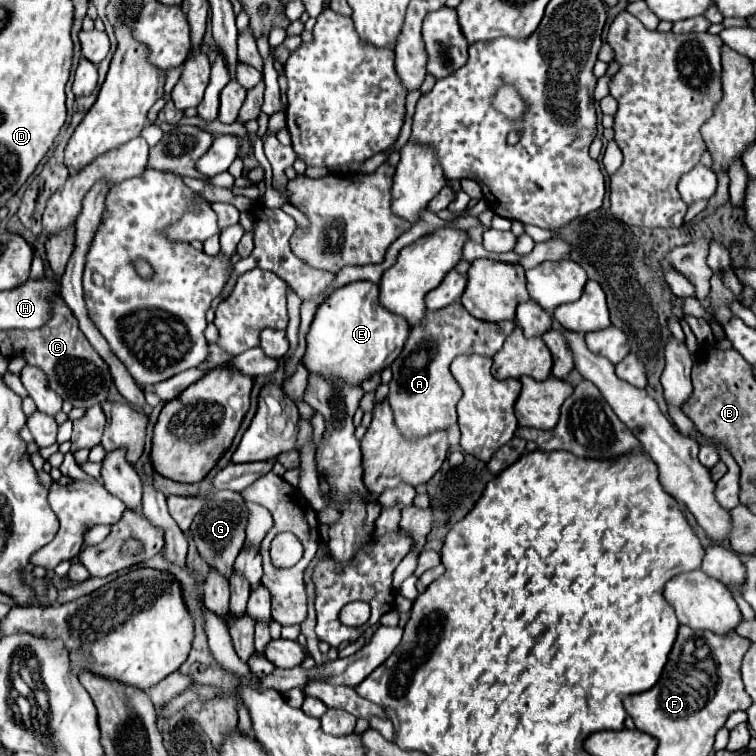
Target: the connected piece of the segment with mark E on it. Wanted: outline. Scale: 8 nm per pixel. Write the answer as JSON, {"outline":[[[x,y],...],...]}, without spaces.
{"outline":[[[355,281],[335,289],[315,313],[307,333],[307,371],[323,377],[337,377],[347,383],[361,383],[363,379],[381,373],[401,353],[409,335],[405,317],[393,315],[379,303],[379,285],[371,281]]]}

